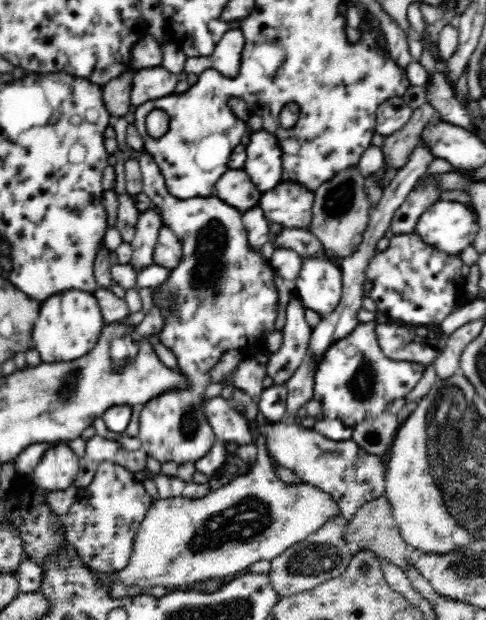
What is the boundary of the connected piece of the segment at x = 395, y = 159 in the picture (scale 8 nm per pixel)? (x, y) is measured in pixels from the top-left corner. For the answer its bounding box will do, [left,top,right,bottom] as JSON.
[382,102,436,170]

